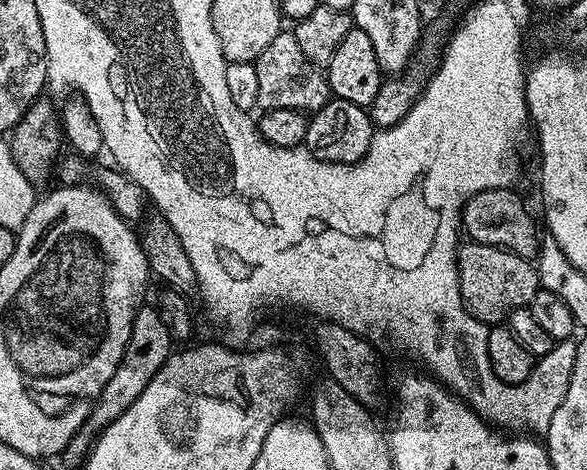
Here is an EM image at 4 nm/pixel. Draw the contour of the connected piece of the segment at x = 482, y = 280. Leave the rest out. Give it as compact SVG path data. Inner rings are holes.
M471 240L459 244L458 278L466 310L488 327L505 322L512 311L527 308L540 288L537 268L529 260L498 246L482 246Z

